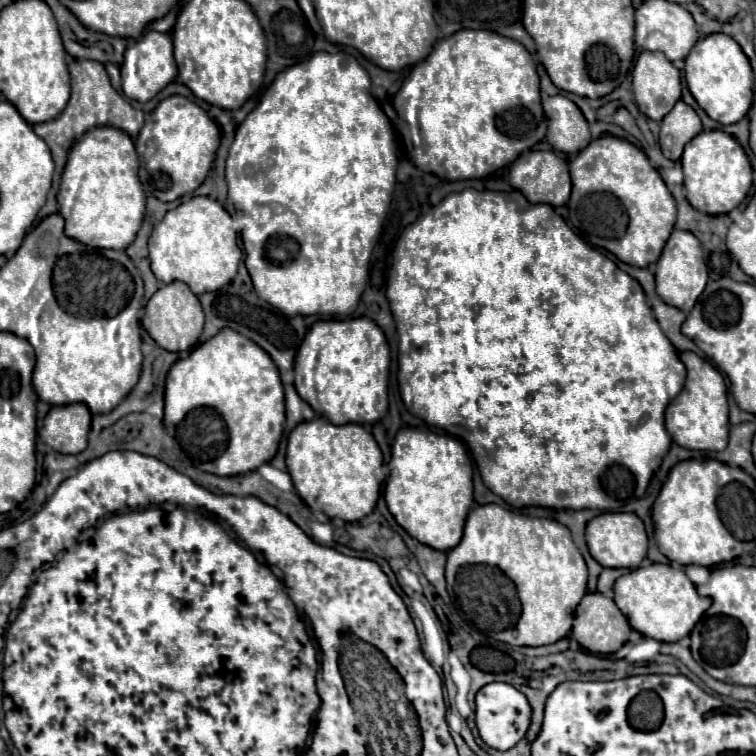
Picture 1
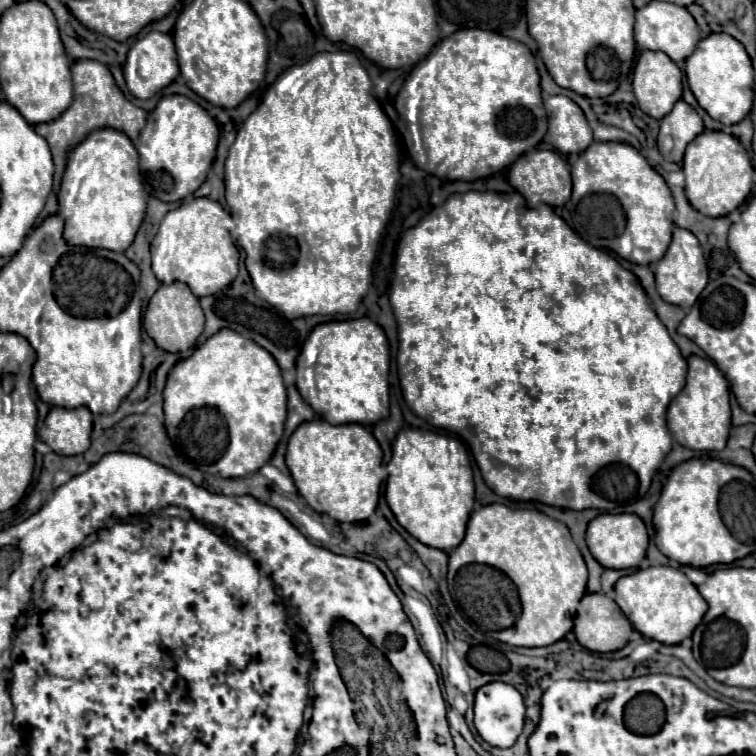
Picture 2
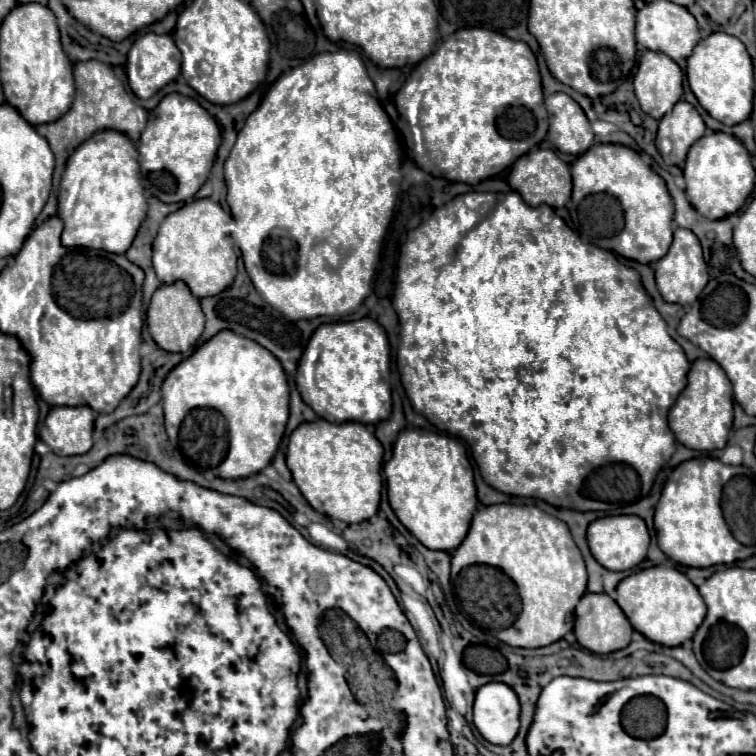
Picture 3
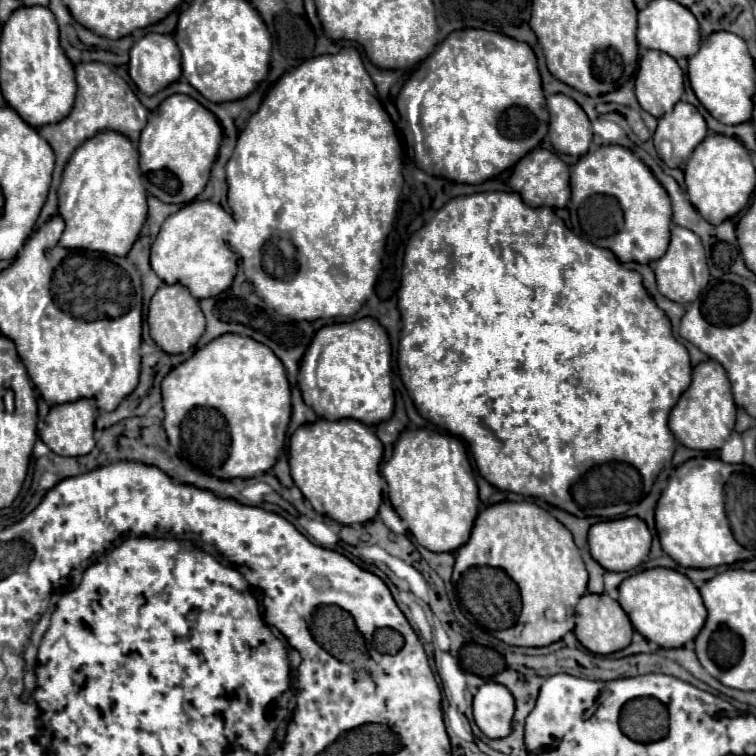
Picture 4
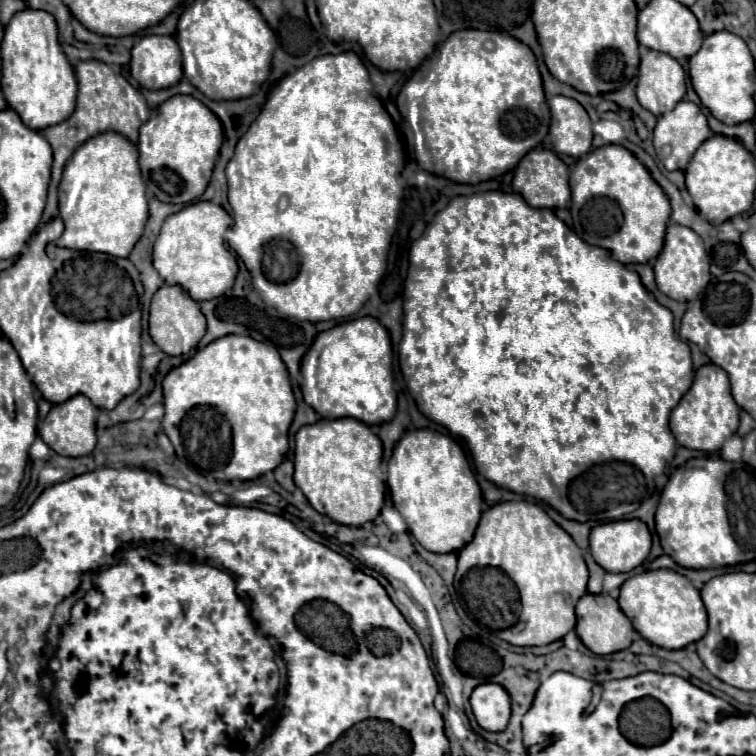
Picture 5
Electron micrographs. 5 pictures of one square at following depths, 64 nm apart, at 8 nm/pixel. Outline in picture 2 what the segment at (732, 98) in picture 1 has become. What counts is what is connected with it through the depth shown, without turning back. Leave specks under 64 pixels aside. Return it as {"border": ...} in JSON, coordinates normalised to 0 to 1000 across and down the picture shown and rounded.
{"border":[[[942,45],[923,56],[915,74],[907,79],[907,103],[923,138],[958,167],[976,164],[995,143],[997,93],[984,61],[963,45]]]}

